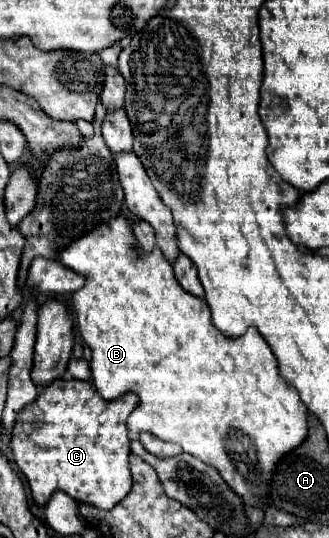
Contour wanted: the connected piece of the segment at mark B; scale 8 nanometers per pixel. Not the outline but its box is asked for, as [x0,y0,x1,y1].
[60,215,308,509]

